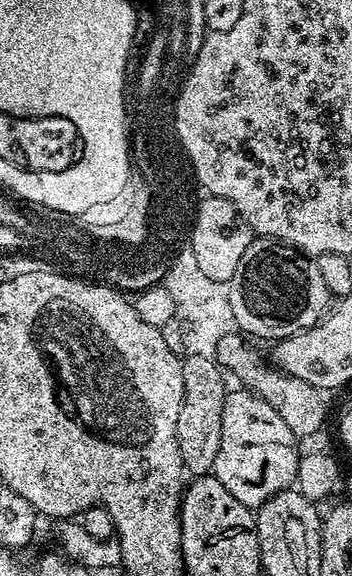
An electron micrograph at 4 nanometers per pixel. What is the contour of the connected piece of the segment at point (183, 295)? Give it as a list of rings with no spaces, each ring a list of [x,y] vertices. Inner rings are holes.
[[[185,248],[173,258],[163,279],[163,285],[174,298],[176,313],[185,321],[185,349],[189,354],[213,358],[219,340],[234,333],[237,321],[231,312],[231,296],[226,283],[203,276],[199,260],[195,260],[192,249]],[[206,318],[206,322],[201,322]],[[197,321],[197,322],[196,322]]]

